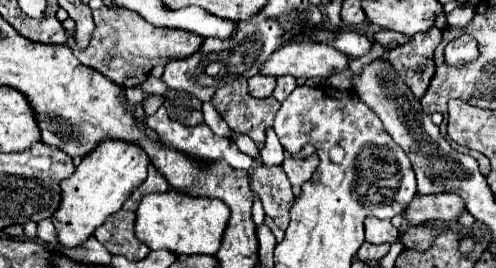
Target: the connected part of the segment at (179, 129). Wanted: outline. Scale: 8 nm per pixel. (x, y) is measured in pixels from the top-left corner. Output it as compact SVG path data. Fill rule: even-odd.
M161 107L155 115L147 117L147 125L149 125L153 131L157 131L159 139L161 139L165 145L175 147L175 149L183 151L183 153L189 155L189 157L205 159L205 161L207 161L207 159L225 159L233 169L249 169L249 167L253 165L253 159L251 159L249 155L241 153L241 151L237 149L237 145L235 145L231 139L217 137L205 123L195 125L195 127L187 127L187 125L181 125L181 123L177 123L177 121L171 121L171 119L167 117L167 111L165 111L163 107Z

